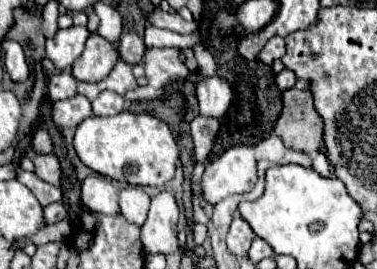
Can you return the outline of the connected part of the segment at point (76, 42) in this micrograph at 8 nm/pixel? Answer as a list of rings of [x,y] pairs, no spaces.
[[[70,26],[66,30],[58,30],[54,38],[46,40],[46,56],[54,62],[54,66],[68,70],[72,62],[82,54],[90,34],[92,32],[86,26]]]

